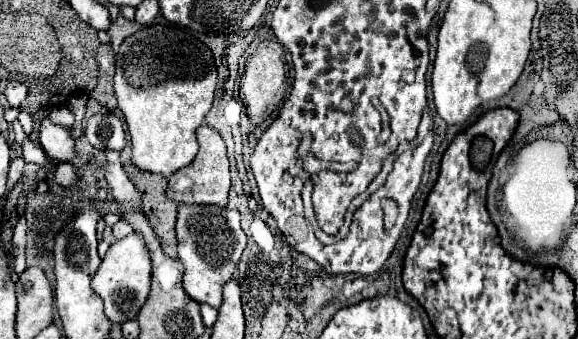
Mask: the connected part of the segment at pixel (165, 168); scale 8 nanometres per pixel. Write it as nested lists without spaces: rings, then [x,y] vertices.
[[[153,24],[143,28],[137,34],[131,34],[123,40],[117,56],[115,56],[117,72],[115,72],[115,96],[117,106],[125,116],[131,146],[133,146],[133,164],[141,170],[155,172],[161,176],[171,176],[179,168],[185,168],[197,156],[197,128],[201,126],[205,114],[213,106],[215,88],[217,88],[217,68],[213,54],[207,44],[199,42],[191,36],[189,30],[175,24]]]

